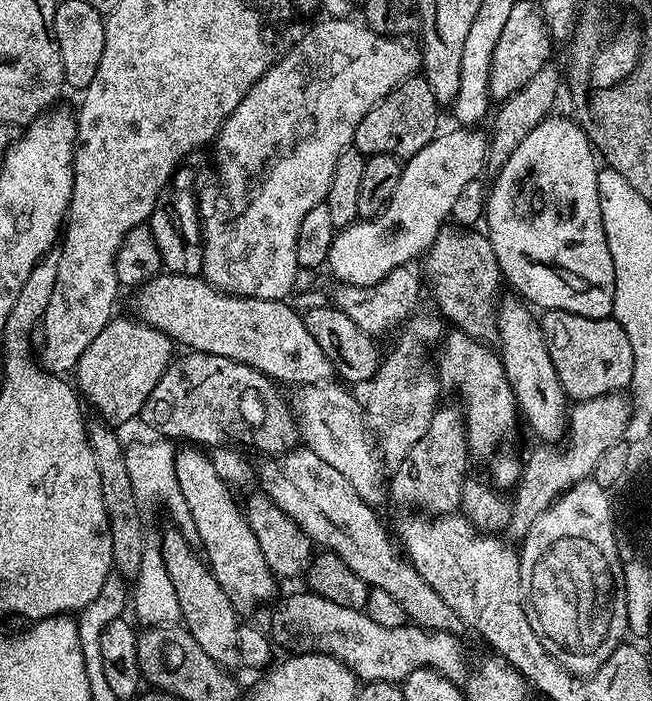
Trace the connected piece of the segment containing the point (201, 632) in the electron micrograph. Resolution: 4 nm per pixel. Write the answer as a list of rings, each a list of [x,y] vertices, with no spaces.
[[[168,532],[158,541],[158,547],[163,554],[166,572],[170,574],[170,582],[174,582],[174,590],[178,594],[180,620],[189,634],[214,658],[214,662],[223,666],[232,666],[237,663],[236,639],[242,623],[230,598],[226,598],[226,590],[218,586],[211,568],[198,555],[197,549],[191,548],[180,532]]]

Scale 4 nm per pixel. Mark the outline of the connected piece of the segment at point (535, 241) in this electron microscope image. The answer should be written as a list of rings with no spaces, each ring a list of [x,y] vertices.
[[[556,115],[534,126],[495,173],[496,185],[486,196],[486,235],[494,246],[503,279],[509,280],[529,305],[540,310],[566,310],[586,318],[609,318],[612,309],[608,304],[614,306],[616,278],[598,202],[598,156],[575,119]]]

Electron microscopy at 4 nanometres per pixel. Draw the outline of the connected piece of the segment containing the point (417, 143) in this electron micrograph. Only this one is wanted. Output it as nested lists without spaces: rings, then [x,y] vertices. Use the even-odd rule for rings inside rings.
[[[413,74],[379,100],[366,118],[358,122],[352,143],[366,158],[374,154],[390,154],[397,158],[413,156],[438,135],[440,112],[442,108],[434,98],[434,90],[430,90],[430,82],[426,82],[423,75]]]

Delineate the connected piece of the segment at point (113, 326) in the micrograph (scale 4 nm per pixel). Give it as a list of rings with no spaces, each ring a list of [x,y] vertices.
[[[117,315],[112,319],[102,334],[82,350],[82,358],[78,358],[74,369],[79,395],[90,402],[101,421],[114,428],[137,419],[150,391],[154,390],[158,367],[152,352],[168,352],[174,348],[174,341],[162,330],[128,316]]]

